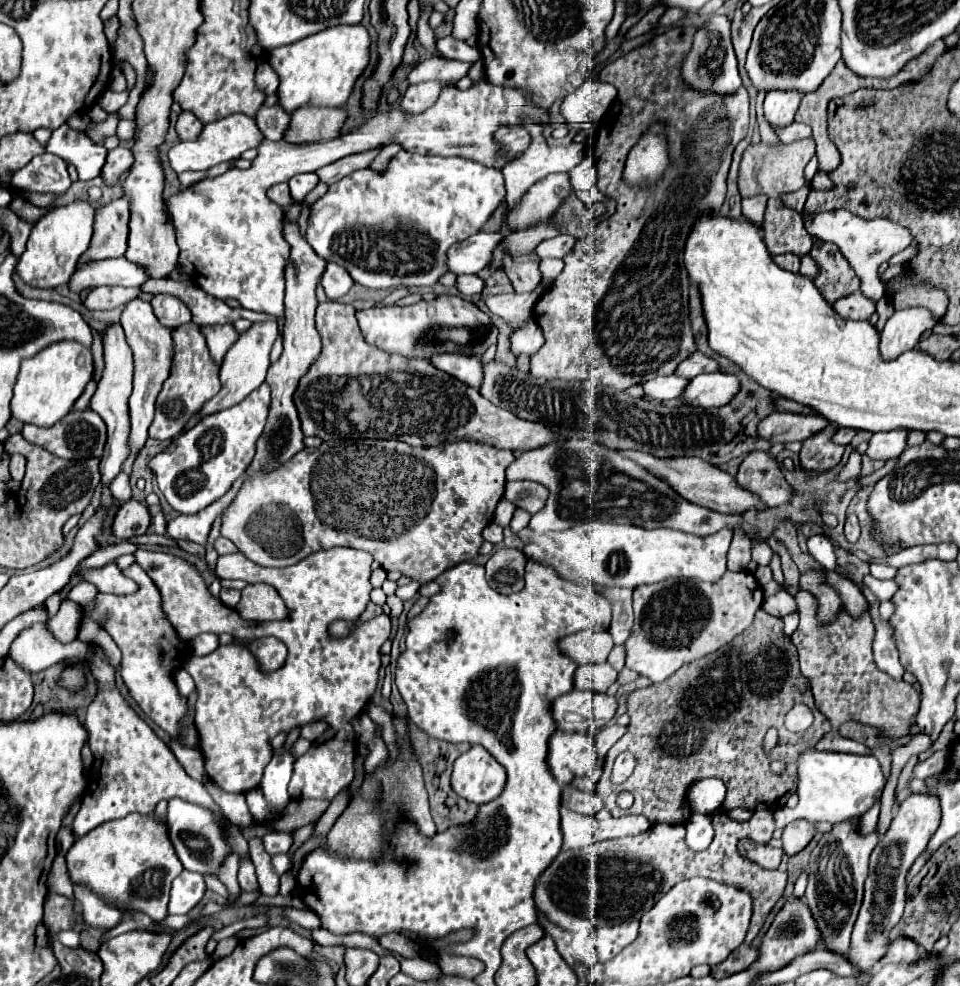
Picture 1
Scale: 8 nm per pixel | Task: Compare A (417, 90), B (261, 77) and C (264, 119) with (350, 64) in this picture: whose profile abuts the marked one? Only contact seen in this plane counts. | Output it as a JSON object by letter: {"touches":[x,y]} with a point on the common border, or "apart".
{"A":"apart","B":{"touches":[277,74]},"C":{"touches":[283,108]}}

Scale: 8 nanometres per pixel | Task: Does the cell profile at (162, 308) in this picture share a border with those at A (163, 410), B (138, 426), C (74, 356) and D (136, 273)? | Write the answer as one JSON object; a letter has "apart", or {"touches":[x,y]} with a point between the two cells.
{"A":{"touches":[182,324]},"B":{"touches":[158,318]},"C":"apart","D":"apart"}

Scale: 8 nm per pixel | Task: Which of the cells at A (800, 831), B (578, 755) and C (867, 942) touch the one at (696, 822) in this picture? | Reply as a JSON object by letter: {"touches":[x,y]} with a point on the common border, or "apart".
{"A":"apart","B":"apart","C":"apart"}

